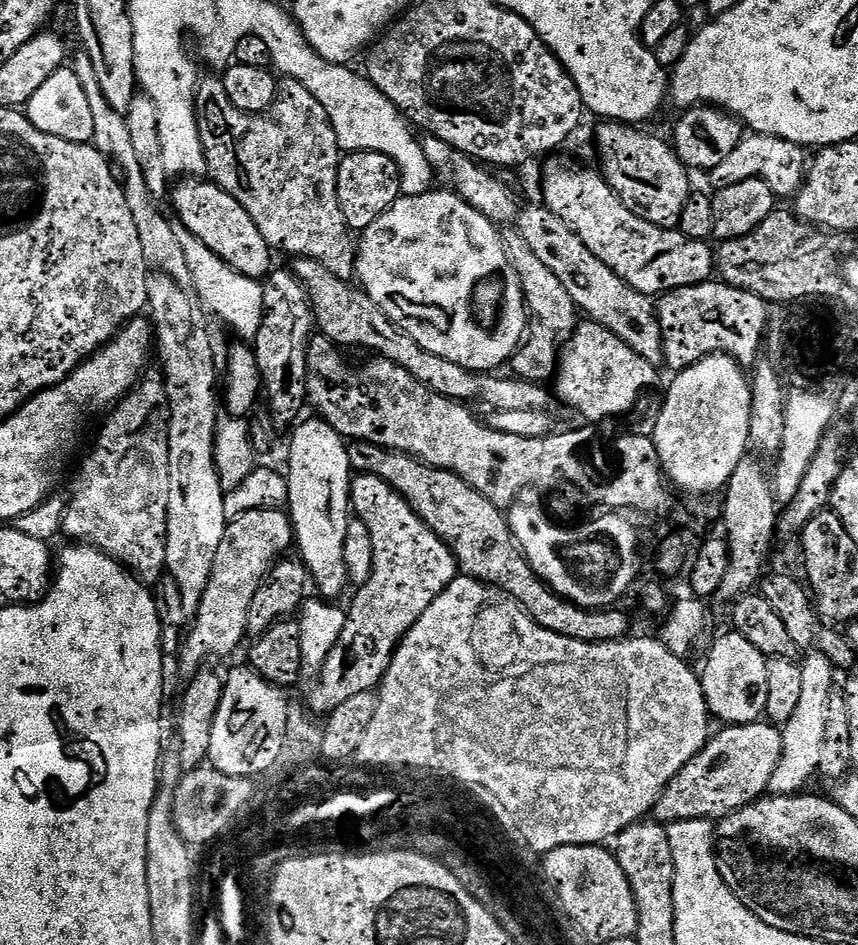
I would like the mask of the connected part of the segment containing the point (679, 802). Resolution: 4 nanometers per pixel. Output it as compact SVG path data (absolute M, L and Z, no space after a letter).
M758 719L753 724L729 724L709 739L706 747L666 785L654 805L655 819L667 826L680 820L719 821L745 808L768 792L768 782L782 752L783 731L771 722Z

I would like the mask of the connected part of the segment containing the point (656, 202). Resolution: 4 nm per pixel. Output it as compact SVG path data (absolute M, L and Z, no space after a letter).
M600 122L596 128L596 148L600 151L600 164L602 175L608 185L618 194L618 198L638 218L646 218L651 224L672 226L679 221L682 206L688 201L690 187L688 188L689 169L676 157L676 151L667 139L659 140L648 132L639 132L639 127L623 122Z

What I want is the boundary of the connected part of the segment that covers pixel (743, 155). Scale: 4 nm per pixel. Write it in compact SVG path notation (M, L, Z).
M745 135L738 142L738 146L734 146L734 150L730 150L730 154L726 154L722 162L718 162L718 166L710 169L711 187L713 189L725 188L734 186L734 182L758 178L766 182L766 186L770 186L770 190L777 198L793 197L805 179L804 152L805 149L801 145L786 142L777 136Z

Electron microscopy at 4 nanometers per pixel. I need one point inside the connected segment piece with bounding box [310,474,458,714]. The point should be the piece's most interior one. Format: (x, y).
(411, 567)

